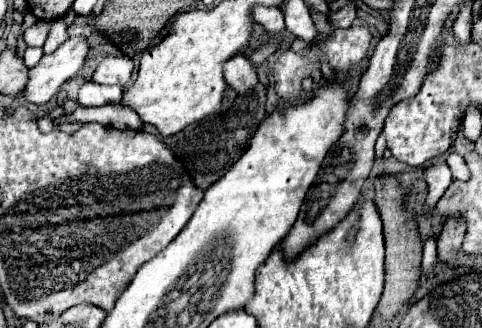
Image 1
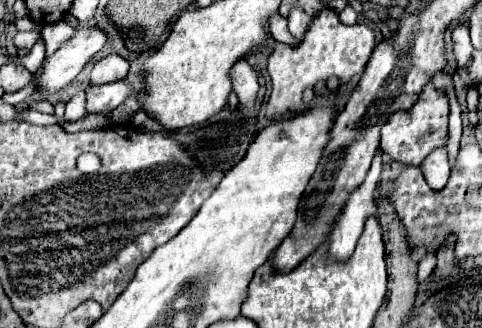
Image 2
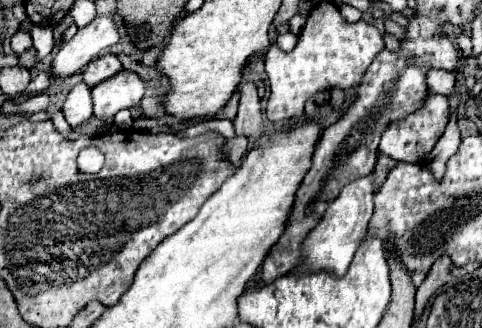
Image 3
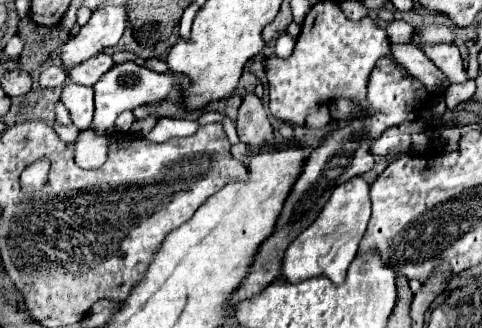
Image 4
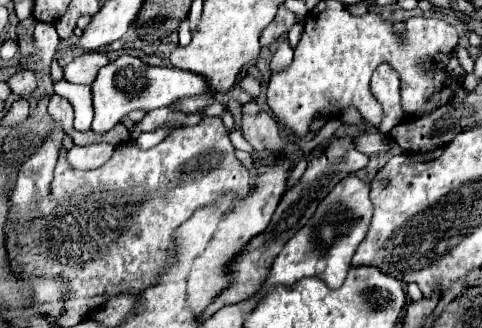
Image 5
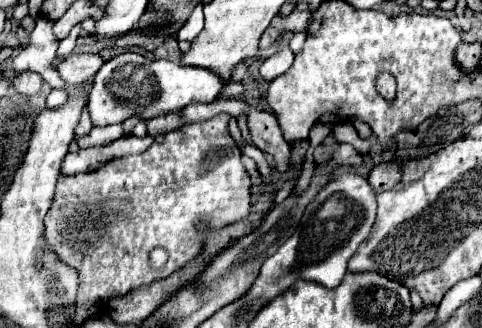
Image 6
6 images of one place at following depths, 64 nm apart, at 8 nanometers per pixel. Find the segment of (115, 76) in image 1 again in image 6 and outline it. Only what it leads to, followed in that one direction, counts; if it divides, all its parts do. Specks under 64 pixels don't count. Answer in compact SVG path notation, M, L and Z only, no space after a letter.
M70 54L66 60L56 64L56 70L62 80L70 84L82 84L90 82L102 64L104 60L98 54Z

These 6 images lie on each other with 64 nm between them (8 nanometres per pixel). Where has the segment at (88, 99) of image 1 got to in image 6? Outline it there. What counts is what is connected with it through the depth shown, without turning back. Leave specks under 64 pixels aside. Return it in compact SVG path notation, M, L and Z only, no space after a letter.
M120 54L108 60L92 80L88 110L94 126L120 124L128 116L140 116L150 120L154 116L182 110L194 102L212 102L226 82L222 82L214 72L204 68L182 66L174 60L148 60L140 54Z

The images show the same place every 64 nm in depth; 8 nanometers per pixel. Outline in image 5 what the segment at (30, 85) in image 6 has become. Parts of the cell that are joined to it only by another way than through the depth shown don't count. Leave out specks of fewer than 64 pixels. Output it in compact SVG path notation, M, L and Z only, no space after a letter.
M22 70L22 72L14 74L14 76L10 76L10 78L6 80L6 84L8 84L8 88L10 88L12 94L28 96L28 94L32 94L34 88L36 88L36 74L34 74L32 70Z

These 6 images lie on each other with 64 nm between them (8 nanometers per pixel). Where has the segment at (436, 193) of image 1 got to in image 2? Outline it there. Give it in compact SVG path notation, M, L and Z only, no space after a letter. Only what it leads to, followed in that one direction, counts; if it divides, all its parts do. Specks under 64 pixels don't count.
M437 148L431 152L426 159L424 164L420 166L426 182L430 186L434 186L432 190L438 192L446 186L448 178L450 178L450 164L448 164L448 154L446 154L446 148Z

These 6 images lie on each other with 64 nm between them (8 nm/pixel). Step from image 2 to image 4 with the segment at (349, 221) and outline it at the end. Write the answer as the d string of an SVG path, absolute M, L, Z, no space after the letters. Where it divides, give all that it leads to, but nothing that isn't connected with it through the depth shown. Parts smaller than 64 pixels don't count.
M352 178L346 184L340 184L334 194L330 196L328 204L324 206L324 210L320 212L320 216L314 220L312 226L308 226L296 242L292 242L292 246L286 250L284 262L282 262L282 278L286 278L288 282L300 282L312 276L326 276L332 282L340 284L346 278L348 266L354 260L356 252L358 252L358 244L366 232L366 224L370 220L370 186L364 178Z

